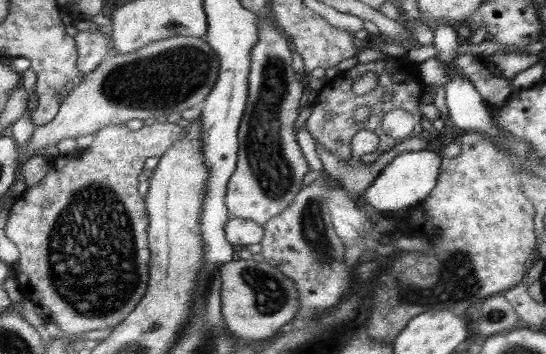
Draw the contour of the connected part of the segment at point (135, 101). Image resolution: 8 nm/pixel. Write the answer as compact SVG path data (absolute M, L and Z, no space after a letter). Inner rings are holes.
M175 36L124 56L109 55L64 96L51 123L34 128L28 143L19 148L20 166L31 157L30 152L57 145L63 138L95 136L109 124L133 119L162 121L172 113L201 106L217 82L219 67L217 53L199 37Z

